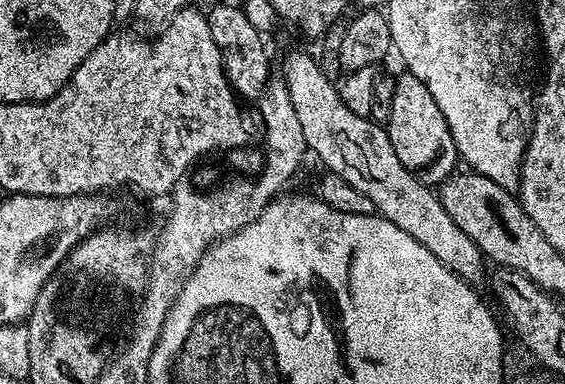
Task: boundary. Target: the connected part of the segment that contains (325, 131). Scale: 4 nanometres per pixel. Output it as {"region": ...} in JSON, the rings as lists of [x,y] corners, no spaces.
{"region":[[[309,53],[286,55],[283,80],[291,95],[295,115],[299,115],[299,124],[303,127],[303,139],[308,152],[312,156],[314,153],[326,165],[324,168],[328,172],[341,176],[351,187],[355,187],[355,190],[374,203],[376,212],[380,216],[395,223],[399,231],[407,231],[411,239],[423,243],[423,247],[427,247],[427,251],[431,251],[431,255],[435,255],[435,259],[439,259],[443,267],[447,267],[465,281],[477,283],[481,277],[481,261],[483,262],[481,249],[455,224],[451,215],[447,215],[440,196],[430,186],[421,182],[410,169],[403,167],[403,163],[399,163],[399,155],[395,155],[395,147],[391,147],[388,128],[384,124],[377,124],[370,120],[369,117],[360,117],[355,115],[355,111],[349,110],[343,103],[338,86],[334,82],[333,85],[329,82],[324,71],[317,66],[316,59]]]}

